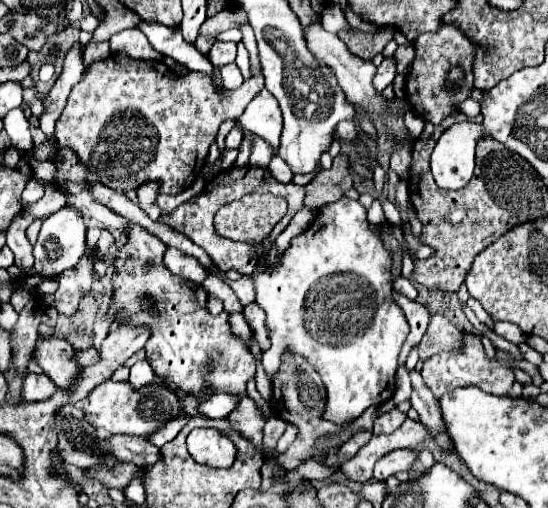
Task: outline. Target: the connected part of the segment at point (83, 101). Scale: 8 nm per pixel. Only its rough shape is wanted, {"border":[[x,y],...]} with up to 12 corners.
{"border":[[112,54],[54,136],[118,192],[198,178],[262,88]]}

